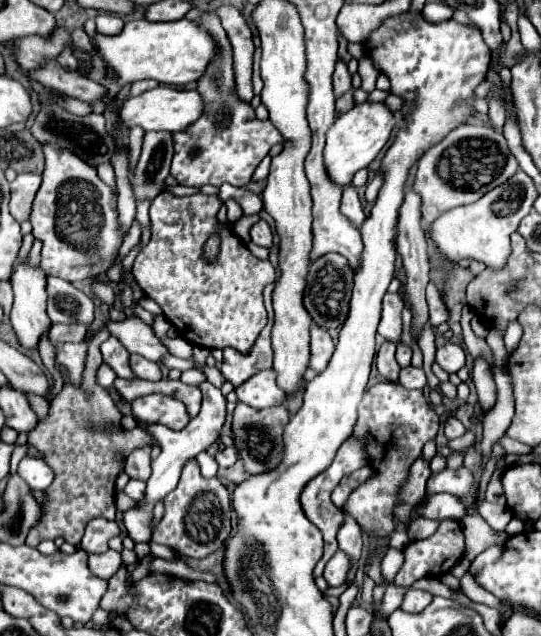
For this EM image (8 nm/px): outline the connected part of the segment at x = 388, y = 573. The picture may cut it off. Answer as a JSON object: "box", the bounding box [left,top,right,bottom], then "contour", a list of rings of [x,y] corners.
{"box":[381,549,404,587],"contour":[[[389,549],[385,559],[381,561],[381,575],[383,575],[383,583],[385,587],[389,587],[394,582],[394,578],[401,568],[404,561],[404,555],[397,549]]]}

